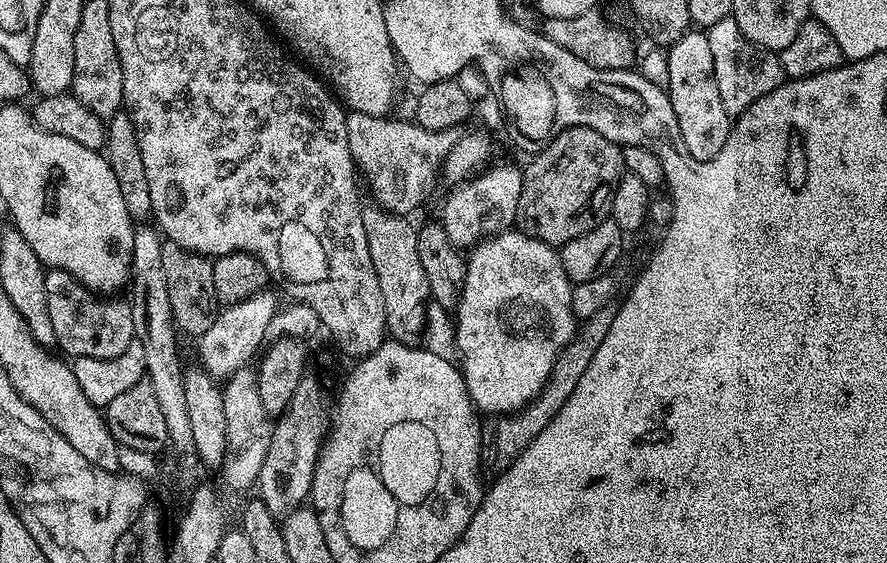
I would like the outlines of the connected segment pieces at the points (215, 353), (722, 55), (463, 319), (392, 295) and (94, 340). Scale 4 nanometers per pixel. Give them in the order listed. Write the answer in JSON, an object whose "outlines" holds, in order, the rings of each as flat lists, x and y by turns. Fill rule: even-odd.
{"outlines":[[[265,288,242,302,229,304,217,313,214,324,198,338,198,352,205,371,214,378,227,378,249,365,259,353,266,338,266,327,274,318,280,301,270,288]],[[731,17,716,22,707,29,710,54,713,55,715,81,721,95,722,106,728,116,740,116,760,97,773,92,784,81,779,53,769,48,758,47,742,35,738,24]],[[519,230,495,233,467,253,464,284,454,309,458,367,464,373,466,390,477,413,493,412,493,417,516,414,540,395,556,360,571,344,578,321,572,313,573,283,560,261,559,251]],[[365,203,362,207,362,226,366,226,366,242,370,246,370,262,374,262,374,274,378,274,378,286,382,286,382,302,388,323,386,332,391,339,402,344,415,345,421,339,429,301,426,270,418,259,418,238,411,219,388,211,379,203]],[[60,268,45,271,46,306,50,310,50,323,54,325,56,344,68,358,114,358,130,346,136,335,132,306,127,299,115,300,115,295,101,294,90,289,78,278]]]}

